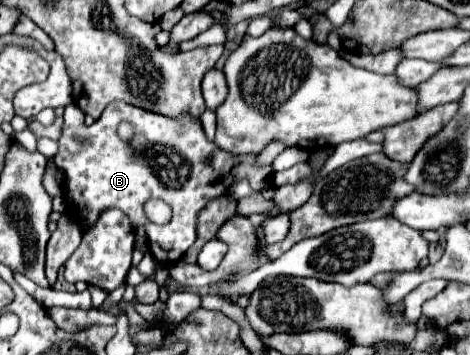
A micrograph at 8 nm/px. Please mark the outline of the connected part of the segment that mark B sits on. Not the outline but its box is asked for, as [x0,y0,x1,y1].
[55,101,273,265]

